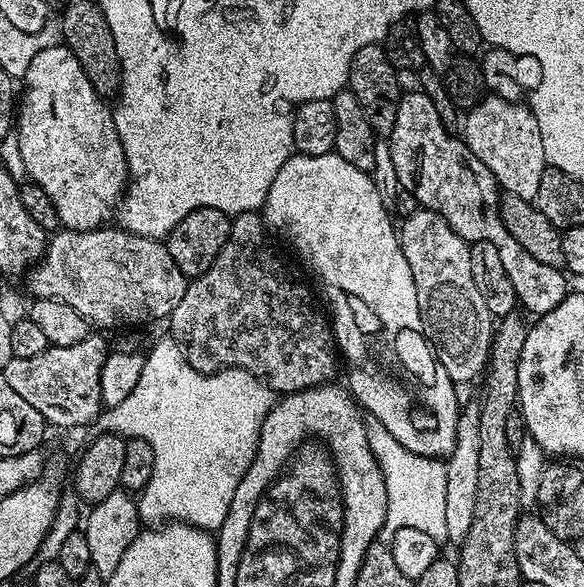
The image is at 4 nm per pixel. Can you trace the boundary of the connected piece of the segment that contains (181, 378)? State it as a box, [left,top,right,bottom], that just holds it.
[96,337,276,533]

